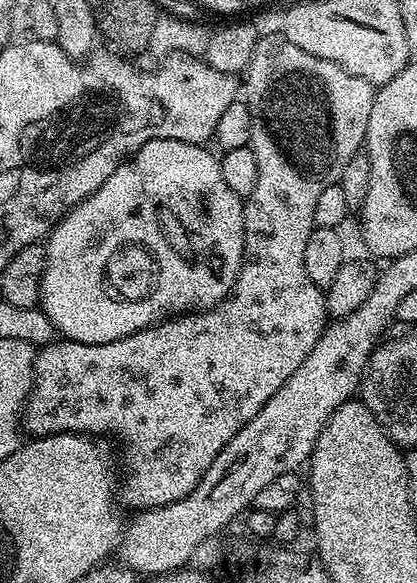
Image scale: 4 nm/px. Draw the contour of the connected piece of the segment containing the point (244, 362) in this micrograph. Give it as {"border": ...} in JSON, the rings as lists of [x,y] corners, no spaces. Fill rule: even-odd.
{"border":[[[263,34],[259,38],[252,61],[246,66],[244,72],[244,101],[248,105],[248,113],[252,113],[252,133],[250,134],[250,146],[256,153],[256,189],[245,199],[242,208],[244,217],[244,249],[242,250],[242,268],[238,274],[238,280],[234,282],[234,289],[230,292],[223,303],[212,307],[208,311],[195,311],[185,315],[179,315],[165,323],[158,323],[154,327],[145,327],[143,331],[132,333],[123,339],[108,341],[100,345],[88,345],[87,343],[71,343],[69,341],[51,341],[41,348],[34,356],[34,377],[30,389],[30,397],[24,408],[24,427],[34,437],[43,435],[59,435],[60,433],[72,433],[73,435],[88,435],[91,437],[109,437],[111,440],[122,442],[123,451],[120,451],[120,463],[126,466],[126,484],[121,484],[120,495],[126,498],[126,503],[133,509],[149,509],[163,507],[169,503],[180,501],[196,489],[198,482],[204,477],[204,473],[216,461],[220,449],[264,409],[268,397],[304,365],[304,357],[316,349],[316,341],[320,341],[322,332],[328,326],[326,313],[326,297],[323,288],[318,287],[308,277],[308,269],[304,269],[304,245],[308,237],[315,229],[314,210],[316,201],[324,189],[335,186],[341,180],[344,173],[344,165],[352,161],[354,155],[363,150],[368,129],[368,117],[372,117],[372,105],[374,104],[375,88],[368,81],[360,77],[352,77],[340,65],[332,61],[324,61],[324,57],[312,57],[312,53],[304,53],[304,49],[292,45],[285,35]]]}

